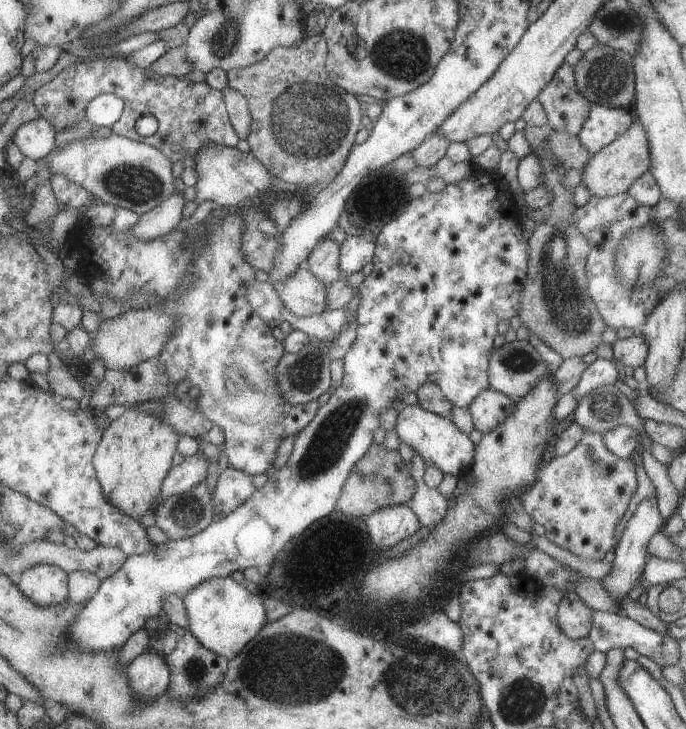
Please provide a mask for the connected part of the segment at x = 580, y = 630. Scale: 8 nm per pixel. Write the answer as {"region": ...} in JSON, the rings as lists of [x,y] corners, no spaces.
{"region":[[[573,592],[564,593],[556,614],[559,630],[571,640],[587,637],[591,628],[591,609]]]}

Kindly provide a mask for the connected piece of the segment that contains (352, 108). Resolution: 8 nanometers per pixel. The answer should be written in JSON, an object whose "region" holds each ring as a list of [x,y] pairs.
{"region":[[[320,33],[302,40],[295,47],[275,47],[261,62],[247,68],[226,72],[227,86],[240,92],[248,104],[251,116],[249,134],[246,141],[250,153],[278,182],[291,183],[297,188],[315,191],[323,190],[343,168],[343,163],[353,147],[355,134],[362,128],[361,103],[354,95],[345,92],[332,80],[325,70],[327,46]]]}

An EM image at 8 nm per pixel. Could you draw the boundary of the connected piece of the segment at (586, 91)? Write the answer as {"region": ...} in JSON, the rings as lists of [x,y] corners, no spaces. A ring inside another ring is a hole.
{"region":[[[597,43],[589,50],[582,52],[581,58],[572,67],[577,90],[590,103],[622,109],[632,108],[635,84],[633,60],[630,54]]]}

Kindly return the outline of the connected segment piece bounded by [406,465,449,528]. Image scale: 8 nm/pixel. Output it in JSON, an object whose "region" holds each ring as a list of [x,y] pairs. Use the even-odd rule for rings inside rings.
{"region":[[[415,465],[410,468],[410,473],[415,481],[415,490],[406,505],[415,513],[420,526],[435,528],[441,522],[441,518],[447,514],[448,497],[443,496],[437,489],[425,486],[422,469],[423,466]]]}

